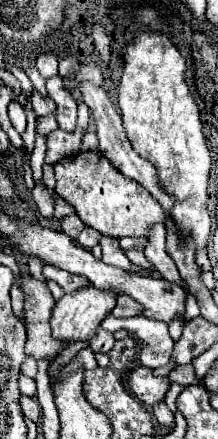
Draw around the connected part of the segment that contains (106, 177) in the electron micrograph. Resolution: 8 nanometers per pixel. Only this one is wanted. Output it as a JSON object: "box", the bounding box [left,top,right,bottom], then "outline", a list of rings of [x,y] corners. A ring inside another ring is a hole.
{"box":[54,152,164,236],"outline":[[[78,152],[54,166],[56,192],[74,206],[80,220],[102,236],[146,236],[152,224],[164,222],[162,206],[138,182],[124,178],[100,152]]]}

